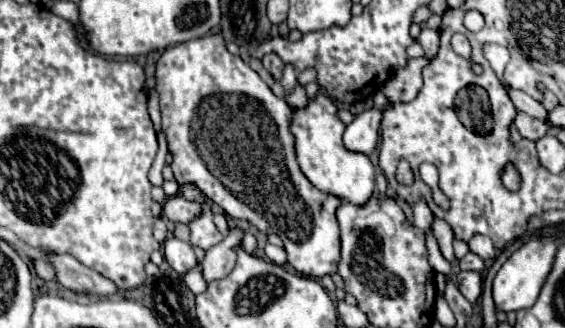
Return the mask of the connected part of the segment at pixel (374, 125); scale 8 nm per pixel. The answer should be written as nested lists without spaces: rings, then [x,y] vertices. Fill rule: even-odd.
[[[368,109],[354,117],[354,121],[344,131],[344,147],[348,151],[370,155],[378,145],[380,133],[380,109]]]

